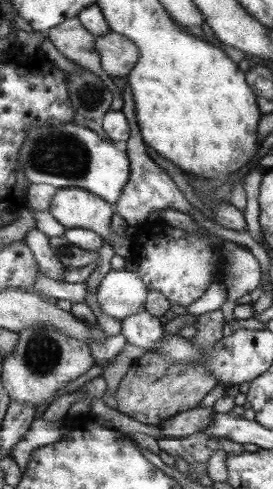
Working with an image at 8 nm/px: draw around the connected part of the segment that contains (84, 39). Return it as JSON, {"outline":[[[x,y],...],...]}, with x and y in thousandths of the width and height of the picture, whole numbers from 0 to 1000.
{"outline":[[[282,33],[231,41],[227,49],[201,53],[172,70],[220,110],[388,164],[363,104],[348,100],[352,76],[304,53]]]}

